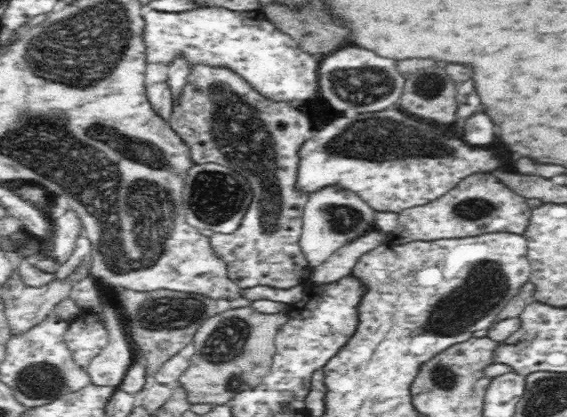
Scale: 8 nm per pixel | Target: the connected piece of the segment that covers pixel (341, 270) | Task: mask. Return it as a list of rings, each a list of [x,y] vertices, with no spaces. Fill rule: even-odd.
[[[372,229],[359,239],[347,243],[347,245],[341,247],[341,250],[335,251],[325,263],[312,268],[307,283],[309,281],[313,281],[315,285],[337,283],[339,279],[349,275],[363,253],[383,244],[384,239],[385,233]]]

